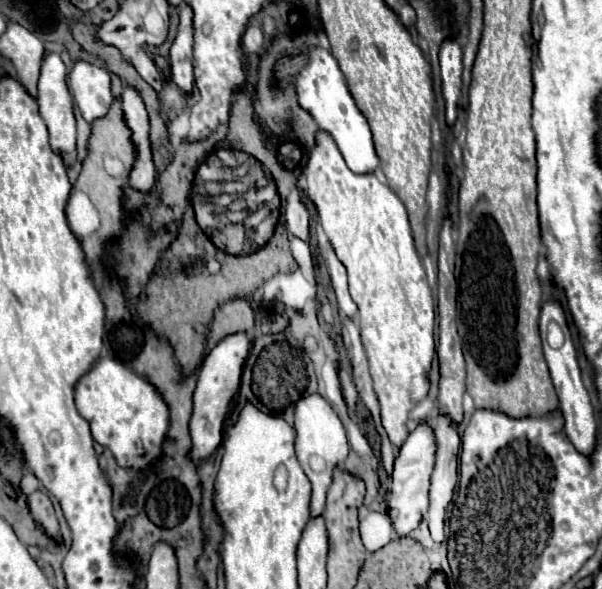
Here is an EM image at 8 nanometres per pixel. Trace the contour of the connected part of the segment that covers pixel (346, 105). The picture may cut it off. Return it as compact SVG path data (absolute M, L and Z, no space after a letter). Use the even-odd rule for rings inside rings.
M315 48L309 52L309 56L299 56L293 60L285 60L277 66L277 72L281 76L281 84L287 82L289 76L297 78L297 96L305 110L309 110L319 124L321 130L325 130L341 150L347 166L353 172L375 172L379 168L379 158L375 152L373 136L367 126L365 116L359 112L351 92L347 90L347 84L343 80L343 74L339 70L337 60L323 48Z

